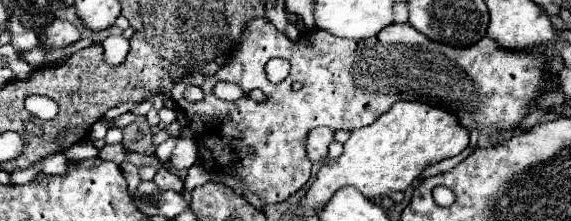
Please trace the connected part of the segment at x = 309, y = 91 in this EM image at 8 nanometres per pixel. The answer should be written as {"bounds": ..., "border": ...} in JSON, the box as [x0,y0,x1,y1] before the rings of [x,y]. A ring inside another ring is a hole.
{"bounds":[170,19,544,205],"border":[[[250,19],[244,27],[238,49],[228,59],[226,67],[222,67],[214,75],[190,73],[182,77],[180,81],[174,83],[170,97],[190,119],[190,129],[194,131],[194,139],[200,151],[198,163],[208,171],[210,179],[228,185],[238,195],[256,195],[264,205],[274,205],[286,201],[310,179],[312,161],[306,157],[306,137],[314,127],[324,125],[334,131],[338,129],[354,131],[374,123],[396,101],[422,101],[454,113],[468,131],[478,129],[484,135],[514,131],[518,121],[526,113],[530,113],[528,105],[542,93],[542,85],[544,85],[544,55],[540,51],[506,53],[490,37],[484,37],[482,41],[470,47],[448,47],[428,39],[408,23],[392,23],[384,27],[378,35],[360,41],[338,39],[322,29],[304,31],[298,37],[298,41],[292,41],[288,39],[288,35],[280,33],[268,19]],[[272,57],[288,59],[292,65],[290,75],[278,85],[270,83],[264,73],[264,65]],[[218,81],[236,83],[244,91],[244,97],[240,97],[238,101],[218,99],[212,93],[212,87]],[[296,81],[302,83],[300,91],[292,89]],[[188,85],[198,85],[204,91],[204,99],[198,103],[188,103],[182,97],[184,87]],[[252,89],[262,89],[266,95],[270,95],[270,101],[256,103],[254,99],[248,97]]]}

